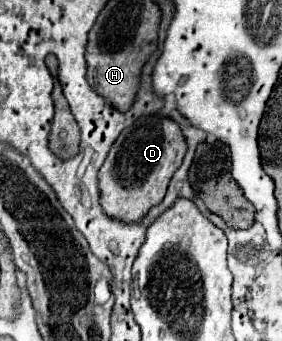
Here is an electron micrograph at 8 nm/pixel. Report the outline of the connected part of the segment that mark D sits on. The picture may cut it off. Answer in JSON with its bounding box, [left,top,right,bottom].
[98,118,186,224]

